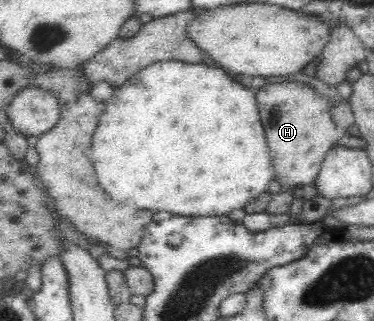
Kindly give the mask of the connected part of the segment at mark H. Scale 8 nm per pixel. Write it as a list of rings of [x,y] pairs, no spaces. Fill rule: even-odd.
[[[294,81],[265,83],[255,91],[255,99],[259,107],[259,119],[265,129],[275,180],[281,183],[284,191],[309,186],[310,183],[315,182],[327,152],[336,145],[339,138],[335,122],[332,120],[329,102],[308,83]]]

